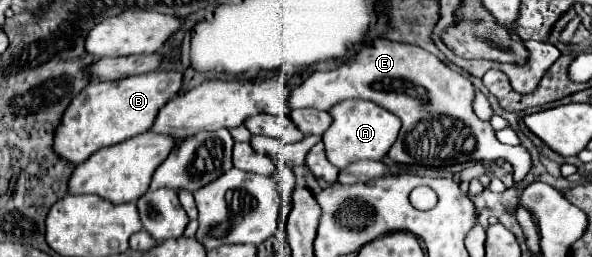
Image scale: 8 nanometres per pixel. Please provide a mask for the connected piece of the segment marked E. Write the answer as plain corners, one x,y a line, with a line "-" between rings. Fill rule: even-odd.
375,39
369,45
363,45
361,51
343,67
327,71
327,73
313,73
303,85
291,91
291,107
313,107
319,111
331,111
331,105
347,99
367,99
375,105
391,111
403,121
403,127
399,131
399,137
389,151
389,159
403,165
425,165
425,167
445,167
455,163
467,163
467,161
495,161
505,159
513,165
513,181
519,183
527,177
531,169
531,155
525,147
511,147
497,141
495,131
491,123
481,121
473,113
473,99
475,99
475,87
471,81
443,65
435,55
427,53
425,49
417,45
407,43
395,43
387,39

